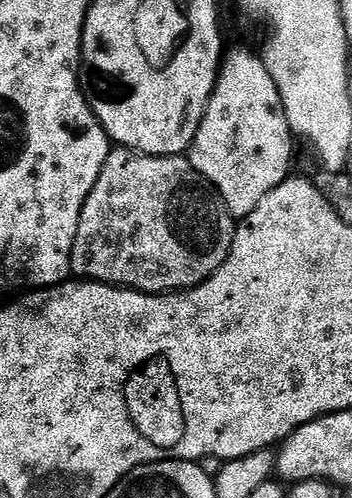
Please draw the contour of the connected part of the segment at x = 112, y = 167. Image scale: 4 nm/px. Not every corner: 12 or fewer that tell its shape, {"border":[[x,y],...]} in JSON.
{"border":[[112,149],[71,273],[200,286],[236,219],[190,157]]}

